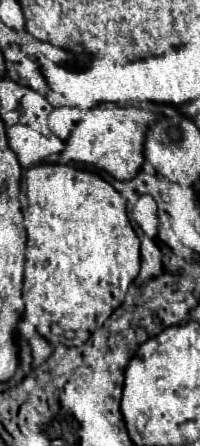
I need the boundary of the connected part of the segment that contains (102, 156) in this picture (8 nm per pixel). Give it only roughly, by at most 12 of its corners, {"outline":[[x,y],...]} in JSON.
{"outline":[[147,109],[81,111],[67,139],[69,161],[119,181],[141,171]]}

